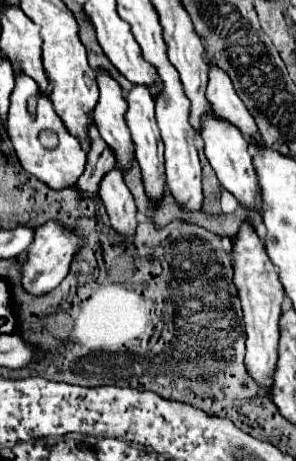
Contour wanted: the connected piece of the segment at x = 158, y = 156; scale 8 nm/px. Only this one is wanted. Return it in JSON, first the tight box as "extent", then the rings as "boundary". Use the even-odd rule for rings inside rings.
{"extent":[126,85,164,201],"boundary":[[[132,85],[132,89],[126,95],[126,103],[128,103],[128,111],[126,111],[126,123],[130,127],[132,133],[132,141],[136,147],[136,159],[140,163],[142,169],[142,179],[144,179],[144,187],[146,193],[152,201],[158,201],[162,197],[164,191],[164,179],[160,177],[162,169],[164,169],[164,145],[162,145],[162,137],[160,137],[160,129],[156,125],[154,119],[154,99],[150,95],[150,89],[146,85]]]}

